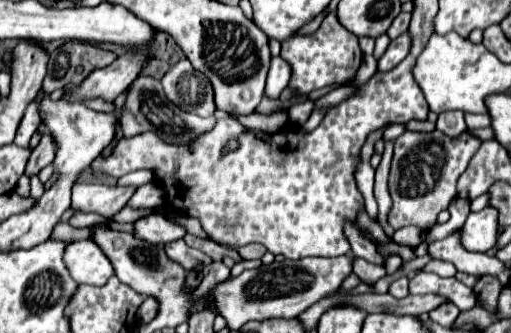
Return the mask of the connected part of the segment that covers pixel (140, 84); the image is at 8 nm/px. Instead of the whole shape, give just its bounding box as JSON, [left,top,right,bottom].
[121,75,215,145]

